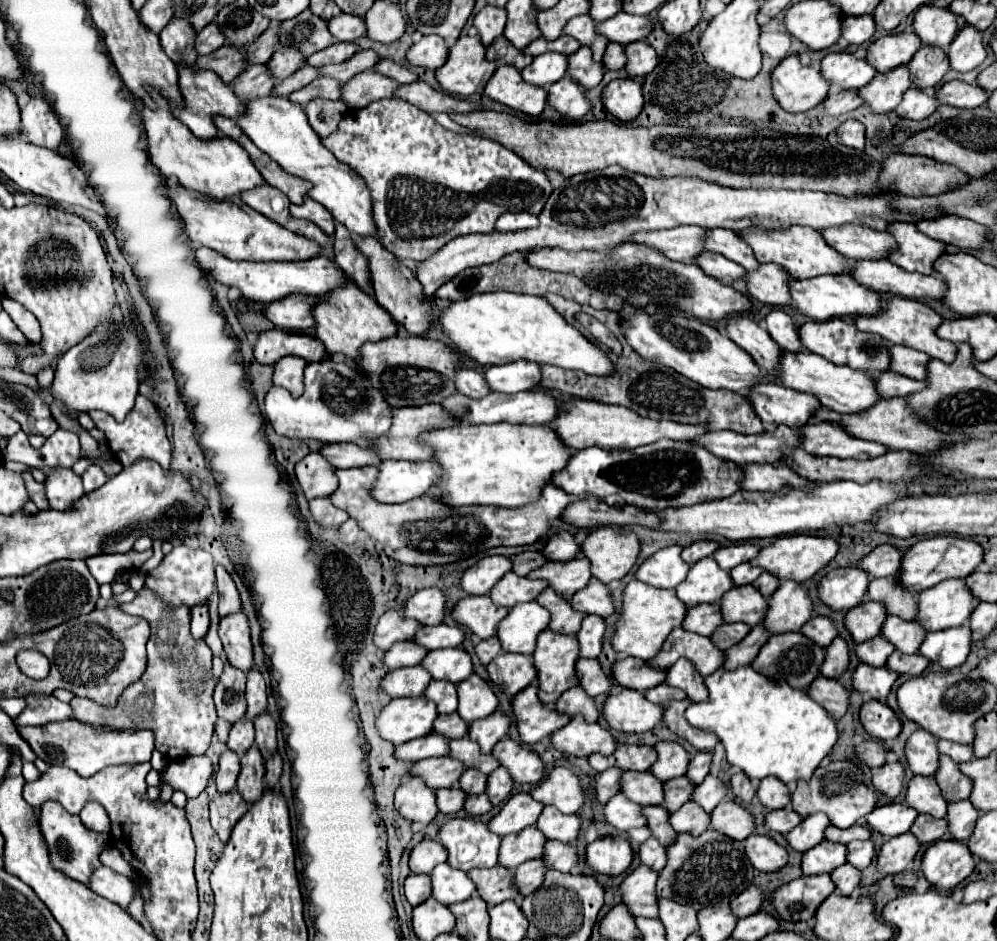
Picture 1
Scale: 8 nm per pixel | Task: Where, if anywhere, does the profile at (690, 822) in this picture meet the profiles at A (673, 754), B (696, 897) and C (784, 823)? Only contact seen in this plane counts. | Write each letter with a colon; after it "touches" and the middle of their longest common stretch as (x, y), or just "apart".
A: apart
B: touches (692, 834)
C: apart

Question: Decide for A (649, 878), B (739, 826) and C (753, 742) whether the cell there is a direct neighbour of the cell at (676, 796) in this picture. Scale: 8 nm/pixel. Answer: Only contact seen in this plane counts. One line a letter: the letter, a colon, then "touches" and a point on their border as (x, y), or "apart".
A: apart
B: apart
C: apart

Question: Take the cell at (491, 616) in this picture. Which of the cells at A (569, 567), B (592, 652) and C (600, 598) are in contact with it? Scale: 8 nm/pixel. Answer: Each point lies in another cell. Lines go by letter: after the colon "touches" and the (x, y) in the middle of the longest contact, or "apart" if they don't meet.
A: apart
B: apart
C: apart

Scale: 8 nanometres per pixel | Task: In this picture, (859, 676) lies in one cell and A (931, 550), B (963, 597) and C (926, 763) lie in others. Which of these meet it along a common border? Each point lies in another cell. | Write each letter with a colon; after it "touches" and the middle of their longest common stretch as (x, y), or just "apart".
A: apart
B: apart
C: apart

